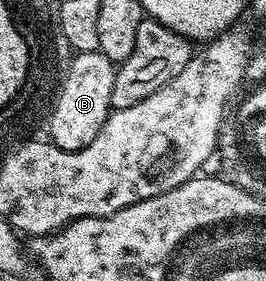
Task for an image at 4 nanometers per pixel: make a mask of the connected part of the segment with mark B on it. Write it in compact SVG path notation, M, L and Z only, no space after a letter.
M98 51L79 52L70 59L69 69L57 90L57 100L52 112L47 116L48 139L57 148L63 150L83 150L103 130L103 122L107 122L113 108L111 90L115 84L117 73L114 61Z

